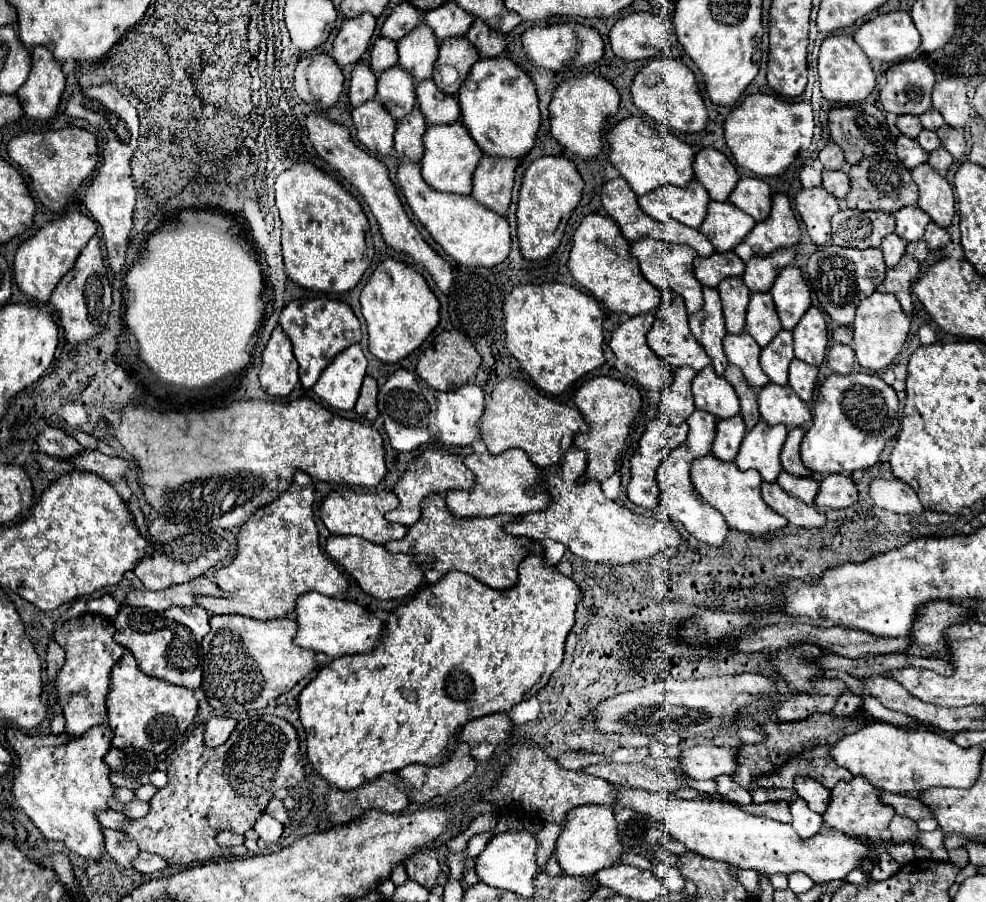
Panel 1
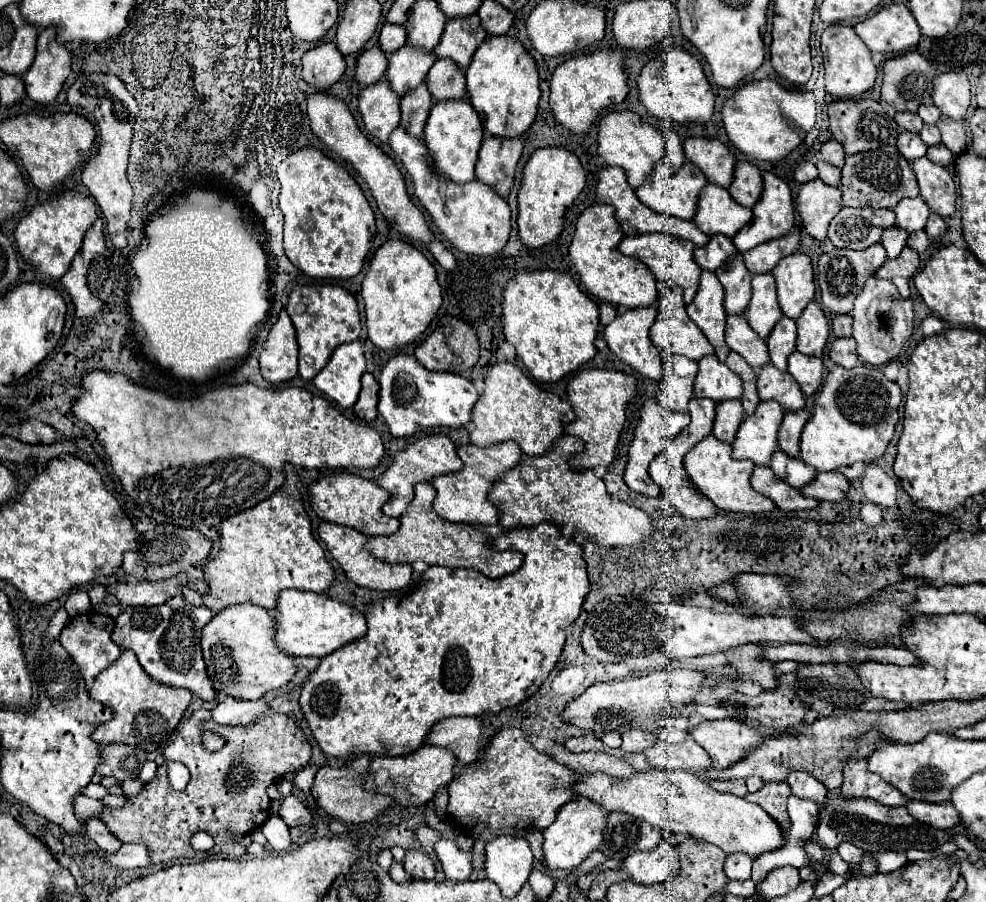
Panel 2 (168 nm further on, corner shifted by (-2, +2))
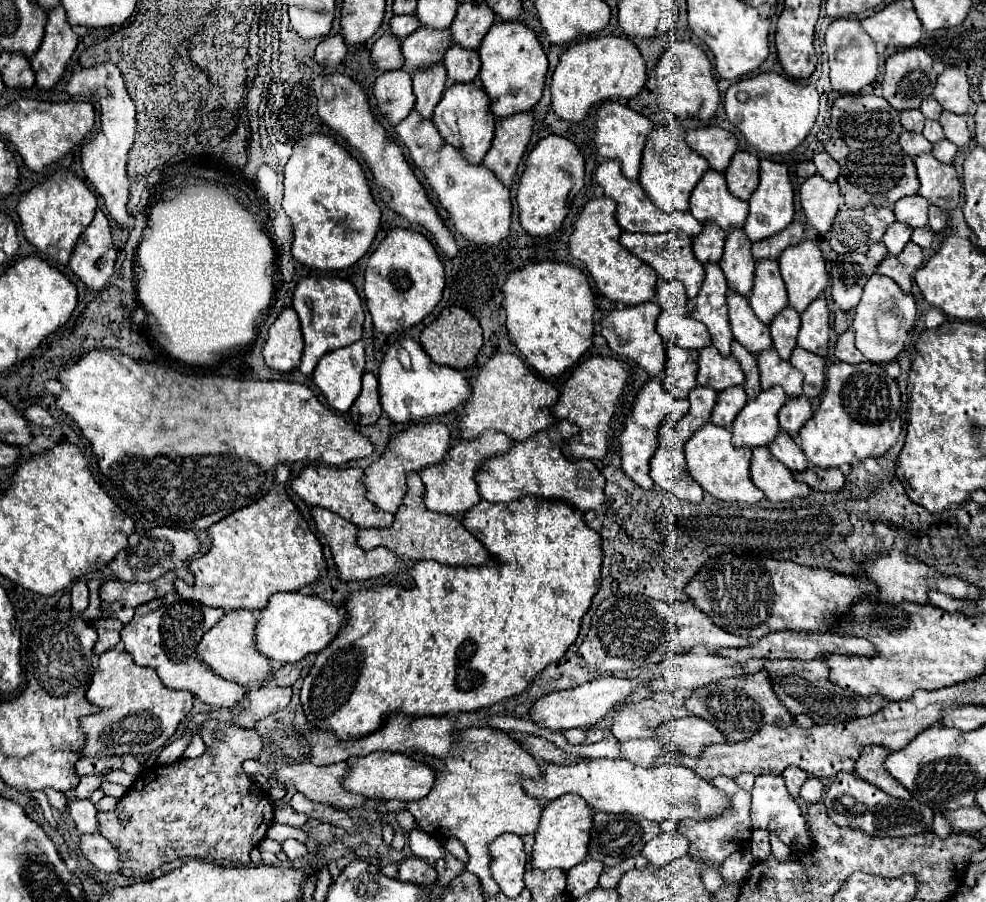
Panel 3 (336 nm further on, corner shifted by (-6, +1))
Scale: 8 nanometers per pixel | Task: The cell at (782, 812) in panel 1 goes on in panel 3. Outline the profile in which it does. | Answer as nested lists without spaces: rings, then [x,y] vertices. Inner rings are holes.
[[[759,775],[755,779],[753,785],[753,805],[751,805],[751,819],[753,819],[753,827],[761,827],[767,831],[775,831],[779,833],[781,839],[785,839],[787,847],[791,851],[805,851],[811,845],[811,837],[807,831],[807,821],[803,811],[799,809],[799,805],[791,799],[791,795],[787,795],[787,787],[783,783],[783,777],[779,775]]]

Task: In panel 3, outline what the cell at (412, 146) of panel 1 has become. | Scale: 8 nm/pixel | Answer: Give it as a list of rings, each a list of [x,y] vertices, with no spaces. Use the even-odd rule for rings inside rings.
[[[441,63],[425,67],[423,71],[413,71],[413,93],[417,97],[415,101],[415,109],[423,115],[429,117],[433,115],[435,105],[439,103],[445,83],[447,83],[447,71]]]

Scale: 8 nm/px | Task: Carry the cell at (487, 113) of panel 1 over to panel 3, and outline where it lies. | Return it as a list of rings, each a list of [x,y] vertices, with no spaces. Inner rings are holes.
[[[497,21],[481,41],[479,55],[479,79],[491,99],[493,115],[507,117],[533,109],[533,105],[541,99],[547,75],[547,55],[543,53],[537,33],[521,21]]]

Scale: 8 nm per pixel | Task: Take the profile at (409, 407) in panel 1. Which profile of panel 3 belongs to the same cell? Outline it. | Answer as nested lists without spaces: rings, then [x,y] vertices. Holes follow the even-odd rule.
[[[407,337],[389,347],[389,351],[385,353],[385,357],[379,365],[377,381],[379,381],[381,407],[389,415],[389,419],[395,423],[409,423],[409,421],[425,419],[431,415],[449,413],[457,407],[463,407],[469,397],[469,383],[465,381],[465,377],[457,369],[433,363],[421,345],[413,339],[407,339]],[[399,347],[405,347],[409,354]],[[397,349],[399,349],[399,359],[397,359]],[[401,364],[405,369],[401,367]],[[408,369],[409,371],[407,371]]]

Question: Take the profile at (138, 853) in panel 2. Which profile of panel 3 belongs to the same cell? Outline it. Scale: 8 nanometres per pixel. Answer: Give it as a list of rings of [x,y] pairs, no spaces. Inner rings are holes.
[[[85,833],[79,837],[79,847],[85,859],[89,859],[99,871],[117,873],[121,867],[121,855],[111,847],[111,843],[99,833]]]

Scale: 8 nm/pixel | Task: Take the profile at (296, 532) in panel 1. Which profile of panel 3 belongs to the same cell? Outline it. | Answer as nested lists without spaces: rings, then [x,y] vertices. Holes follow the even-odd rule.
[[[277,465],[275,485],[259,503],[243,507],[207,529],[211,549],[187,565],[195,577],[195,583],[189,586],[190,601],[225,611],[263,609],[273,593],[299,591],[317,581],[319,571],[325,567],[321,543],[309,531],[307,521],[287,495],[285,483],[289,475],[289,467]]]

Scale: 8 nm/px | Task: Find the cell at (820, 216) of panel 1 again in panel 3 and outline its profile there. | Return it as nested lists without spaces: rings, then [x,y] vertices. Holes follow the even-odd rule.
[[[813,175],[801,185],[799,199],[805,217],[821,235],[825,235],[843,203],[837,183],[825,181],[821,175]]]

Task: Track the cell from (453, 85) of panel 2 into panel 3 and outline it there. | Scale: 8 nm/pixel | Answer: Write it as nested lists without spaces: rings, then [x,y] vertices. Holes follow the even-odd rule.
[[[451,45],[443,57],[443,65],[447,69],[449,83],[469,83],[479,75],[481,61],[479,53],[471,49],[463,49],[459,45]]]

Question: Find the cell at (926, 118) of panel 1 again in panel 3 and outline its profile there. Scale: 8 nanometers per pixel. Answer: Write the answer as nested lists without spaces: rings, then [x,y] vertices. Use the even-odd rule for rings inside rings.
[[[927,97],[927,99],[921,103],[921,113],[923,113],[927,119],[937,119],[937,117],[941,115],[941,111],[943,111],[943,107],[941,107],[939,101],[933,99],[933,97]]]

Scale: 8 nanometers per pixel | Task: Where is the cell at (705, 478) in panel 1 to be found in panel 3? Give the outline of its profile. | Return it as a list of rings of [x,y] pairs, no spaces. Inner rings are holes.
[[[705,423],[687,443],[685,443],[687,469],[691,477],[703,487],[703,491],[711,493],[721,501],[741,501],[741,503],[757,503],[765,499],[763,491],[759,491],[751,483],[749,475],[749,459],[751,447],[733,447],[731,431],[713,423]]]

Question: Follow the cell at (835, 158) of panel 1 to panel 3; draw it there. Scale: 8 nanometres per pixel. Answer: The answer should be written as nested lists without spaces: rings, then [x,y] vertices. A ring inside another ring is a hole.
[[[831,139],[831,141],[827,141],[825,151],[827,151],[837,163],[843,163],[843,159],[849,155],[849,147],[845,145],[843,139]]]

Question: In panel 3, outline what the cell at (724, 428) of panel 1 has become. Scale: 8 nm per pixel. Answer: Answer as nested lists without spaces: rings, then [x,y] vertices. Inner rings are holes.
[[[729,387],[727,391],[719,391],[717,395],[717,403],[713,407],[713,415],[711,421],[719,427],[731,427],[733,419],[737,417],[739,409],[743,409],[743,405],[747,403],[747,395],[743,387]]]

